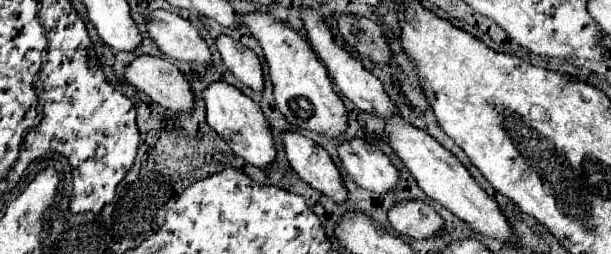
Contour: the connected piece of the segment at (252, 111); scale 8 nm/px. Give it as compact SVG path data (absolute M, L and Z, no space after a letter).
M212 82L202 90L202 100L206 104L206 116L210 128L214 128L222 140L232 148L236 156L242 156L246 162L264 168L276 158L274 140L270 136L270 126L260 110L258 104L254 104L250 98L246 98L236 86L228 82Z

